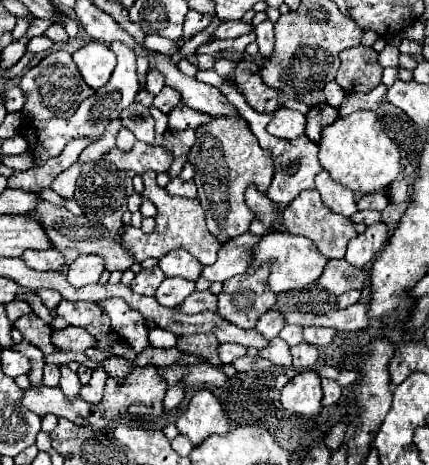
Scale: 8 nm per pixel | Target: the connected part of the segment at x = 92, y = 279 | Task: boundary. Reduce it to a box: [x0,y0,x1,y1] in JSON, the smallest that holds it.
[66,255,104,287]

